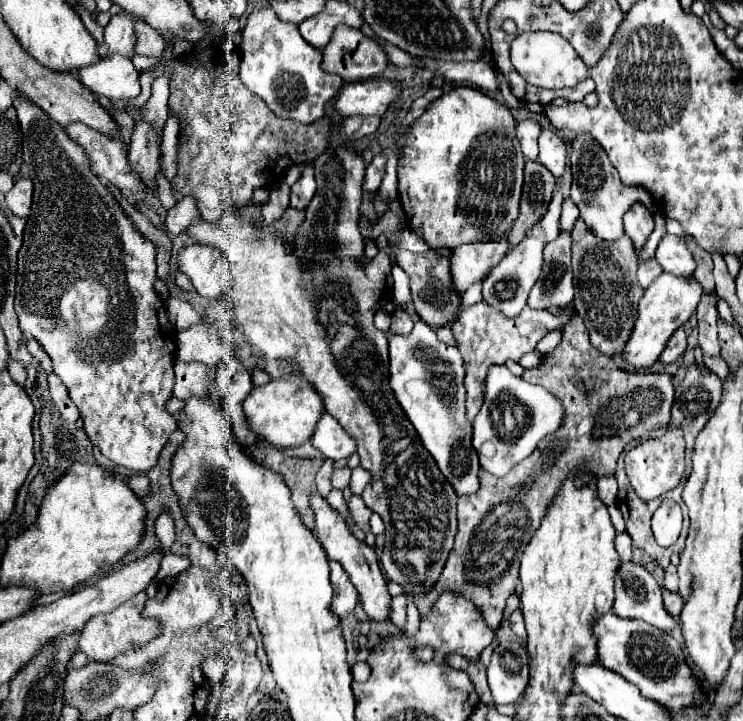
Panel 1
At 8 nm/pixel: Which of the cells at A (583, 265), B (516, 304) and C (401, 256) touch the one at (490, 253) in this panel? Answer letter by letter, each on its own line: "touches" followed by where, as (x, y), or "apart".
A: apart
B: touches (499, 261)
C: touches (449, 278)

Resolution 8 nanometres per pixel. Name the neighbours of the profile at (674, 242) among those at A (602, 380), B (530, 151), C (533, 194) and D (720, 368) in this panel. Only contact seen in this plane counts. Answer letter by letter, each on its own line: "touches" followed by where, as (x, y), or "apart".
A: apart
B: apart
C: apart
D: apart

